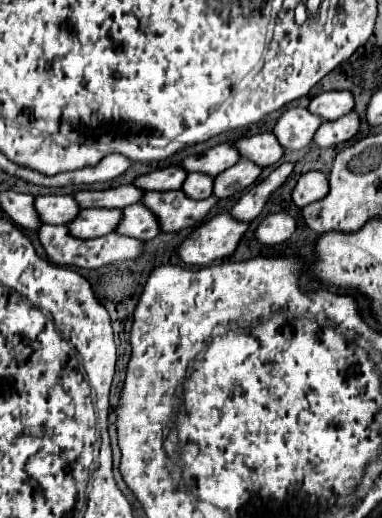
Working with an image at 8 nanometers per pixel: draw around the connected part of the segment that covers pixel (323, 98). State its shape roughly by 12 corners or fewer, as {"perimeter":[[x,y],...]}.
{"perimeter":[[329,91],[307,107],[323,121],[353,109],[349,91]]}

